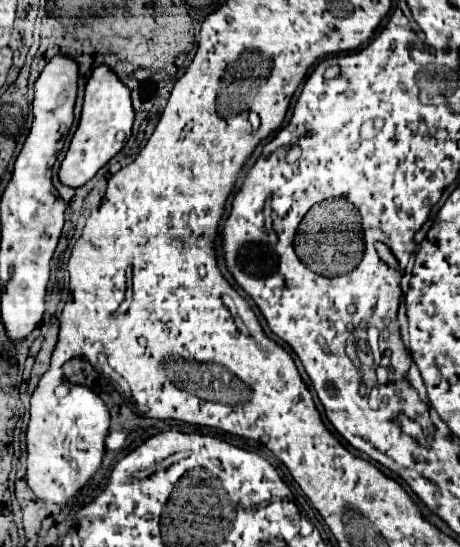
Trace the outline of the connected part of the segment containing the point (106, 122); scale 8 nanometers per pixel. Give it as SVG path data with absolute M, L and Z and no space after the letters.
M99 65L91 73L85 87L81 121L59 169L61 183L67 187L85 185L113 155L117 155L123 149L125 141L131 135L133 117L135 117L135 111L131 105L129 89L121 83L121 79L107 65Z

